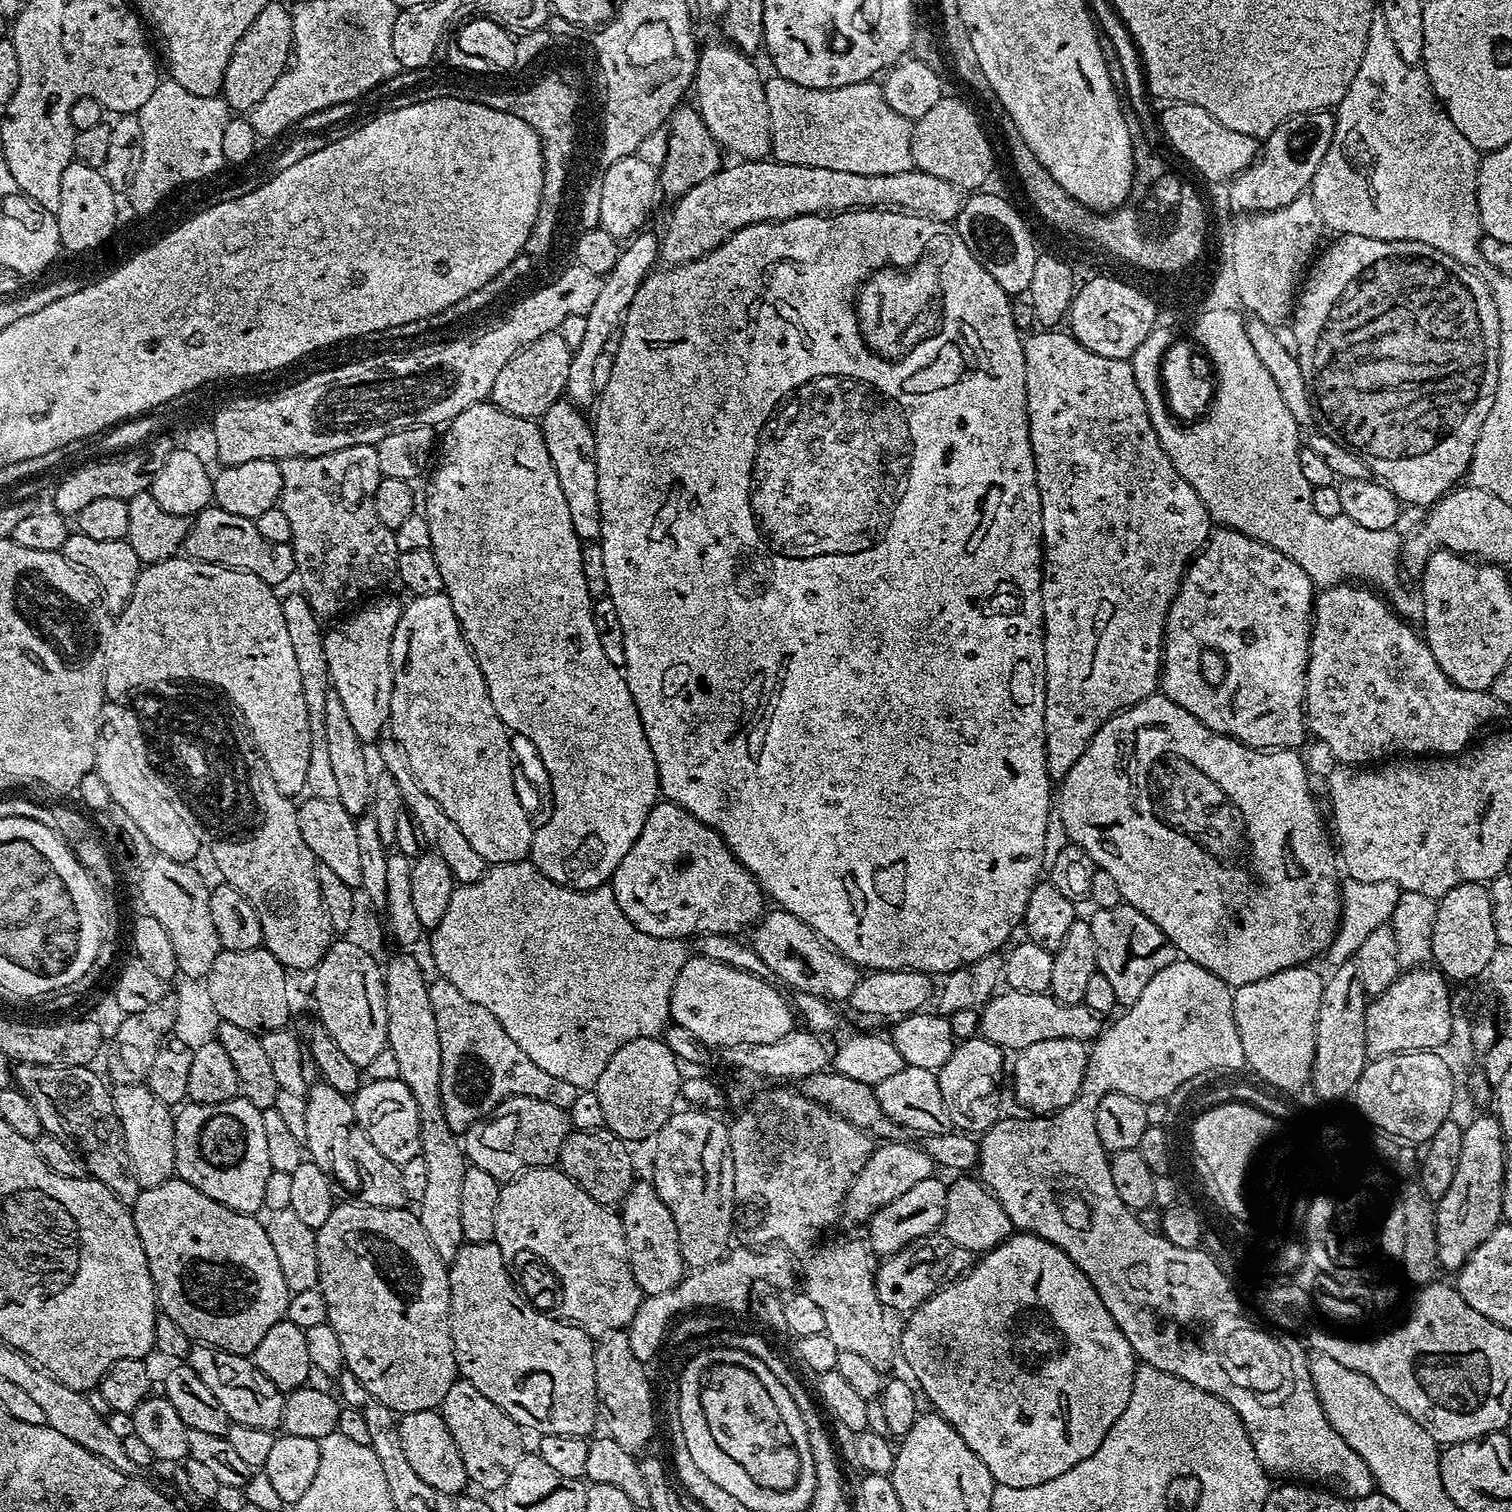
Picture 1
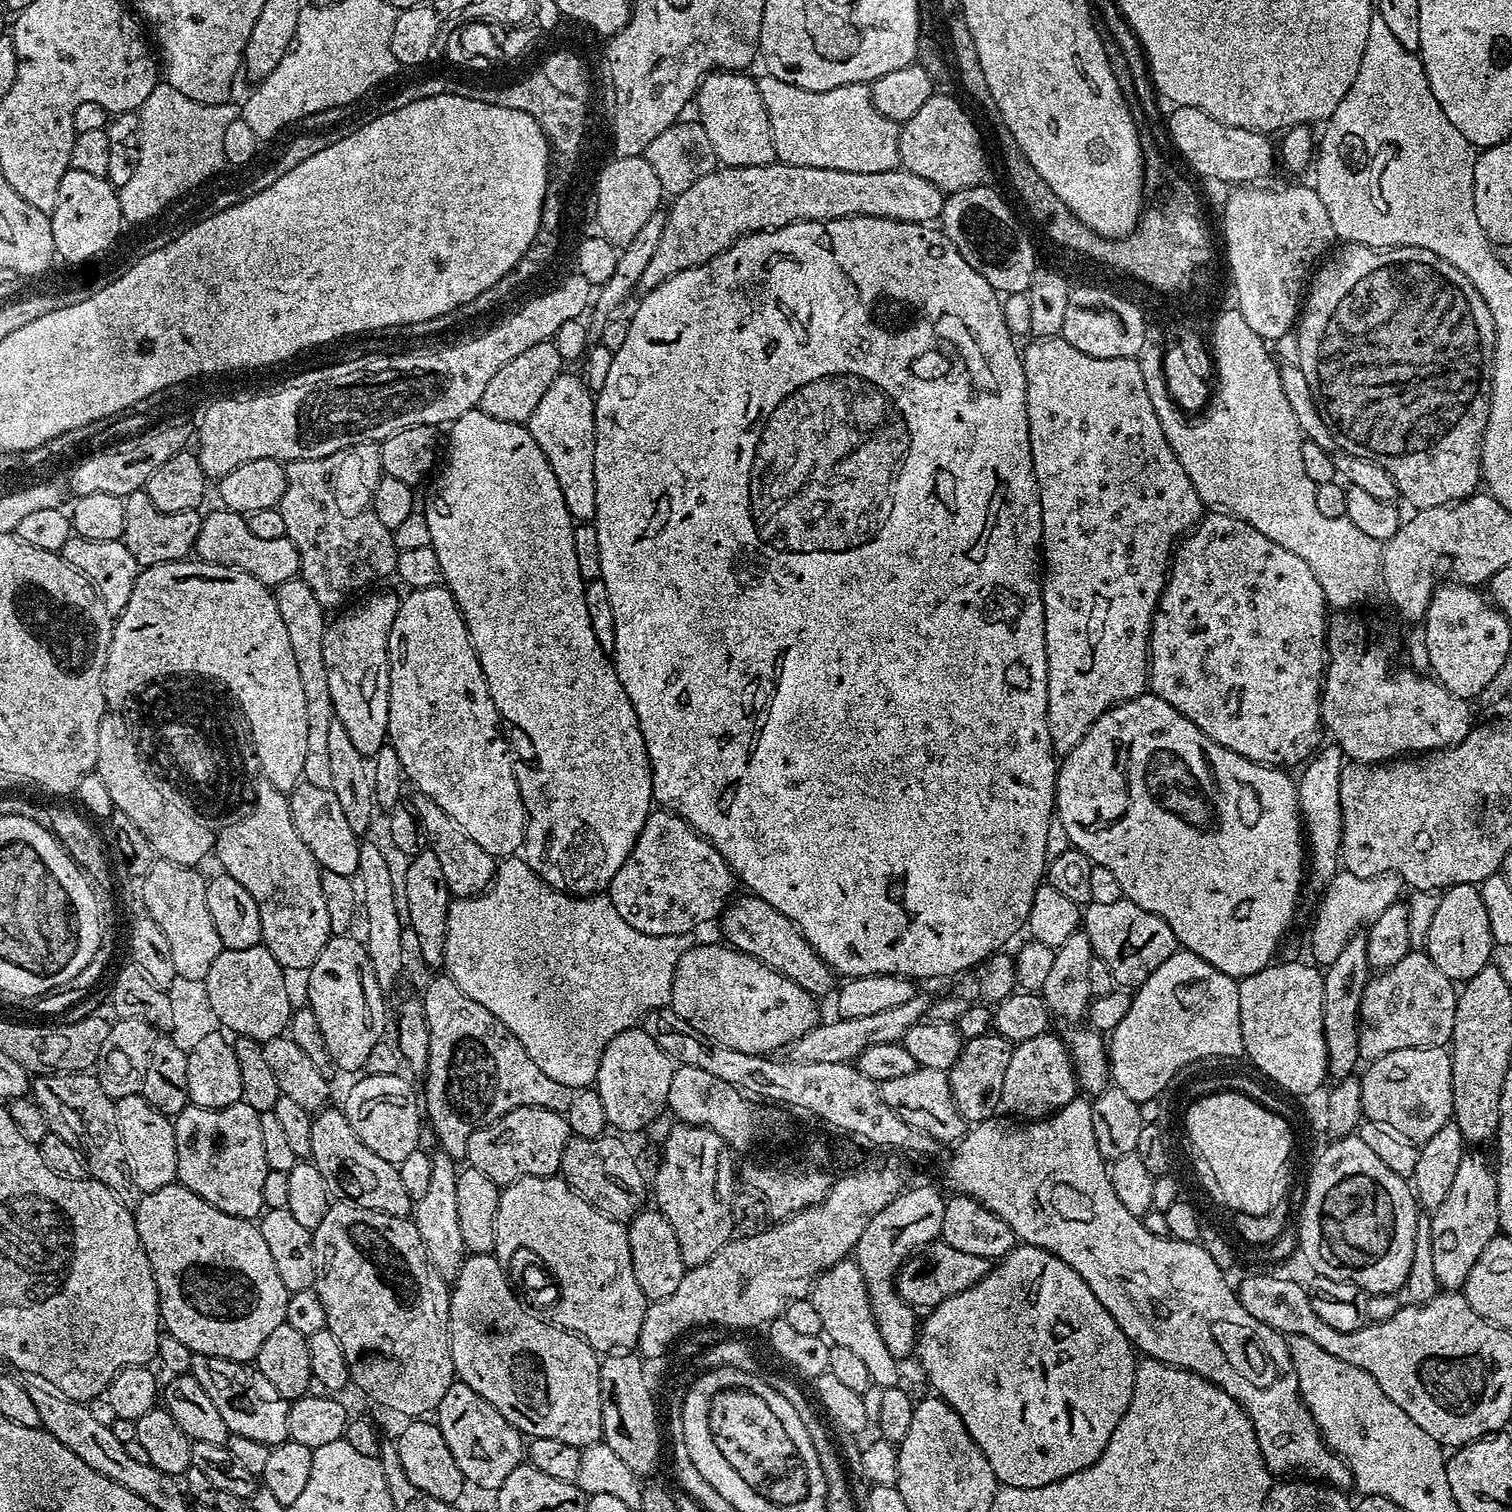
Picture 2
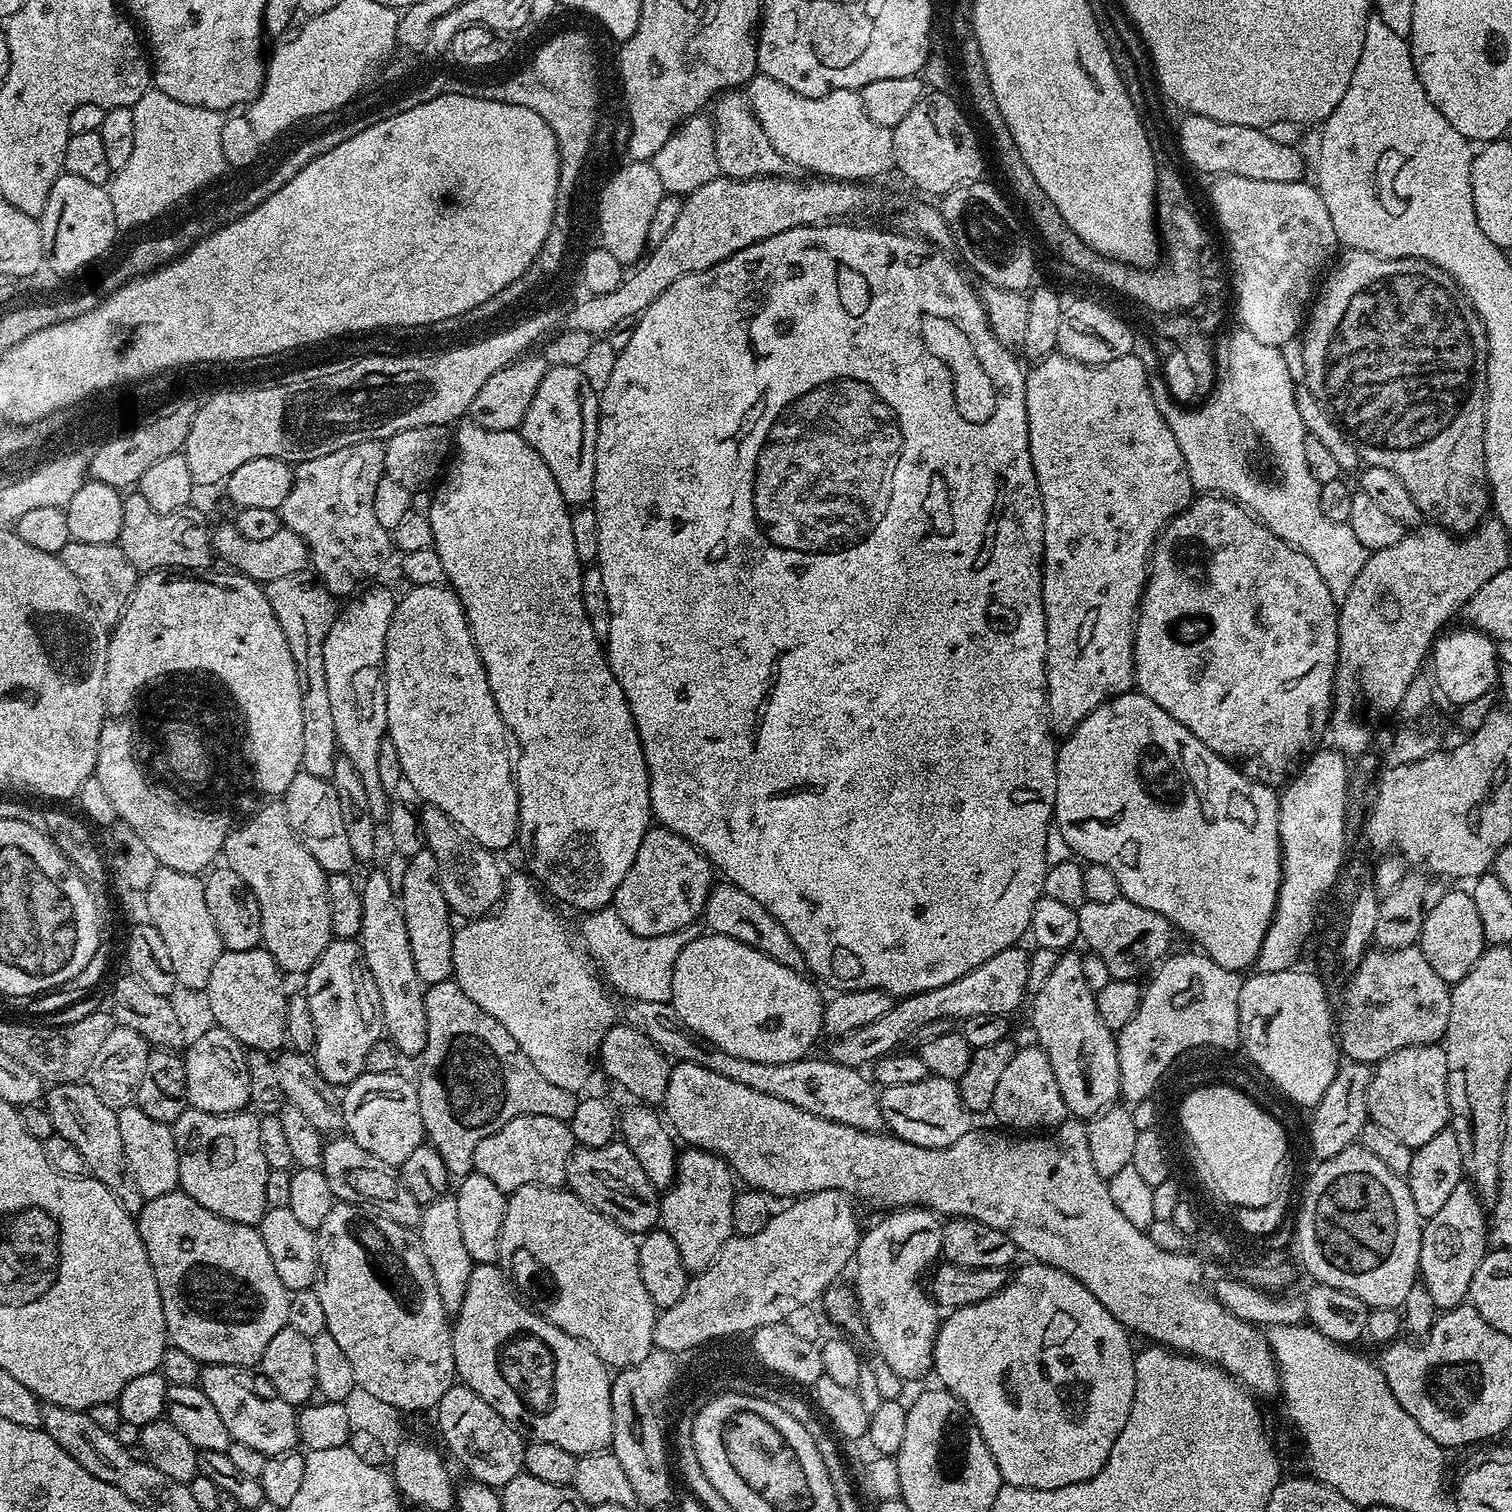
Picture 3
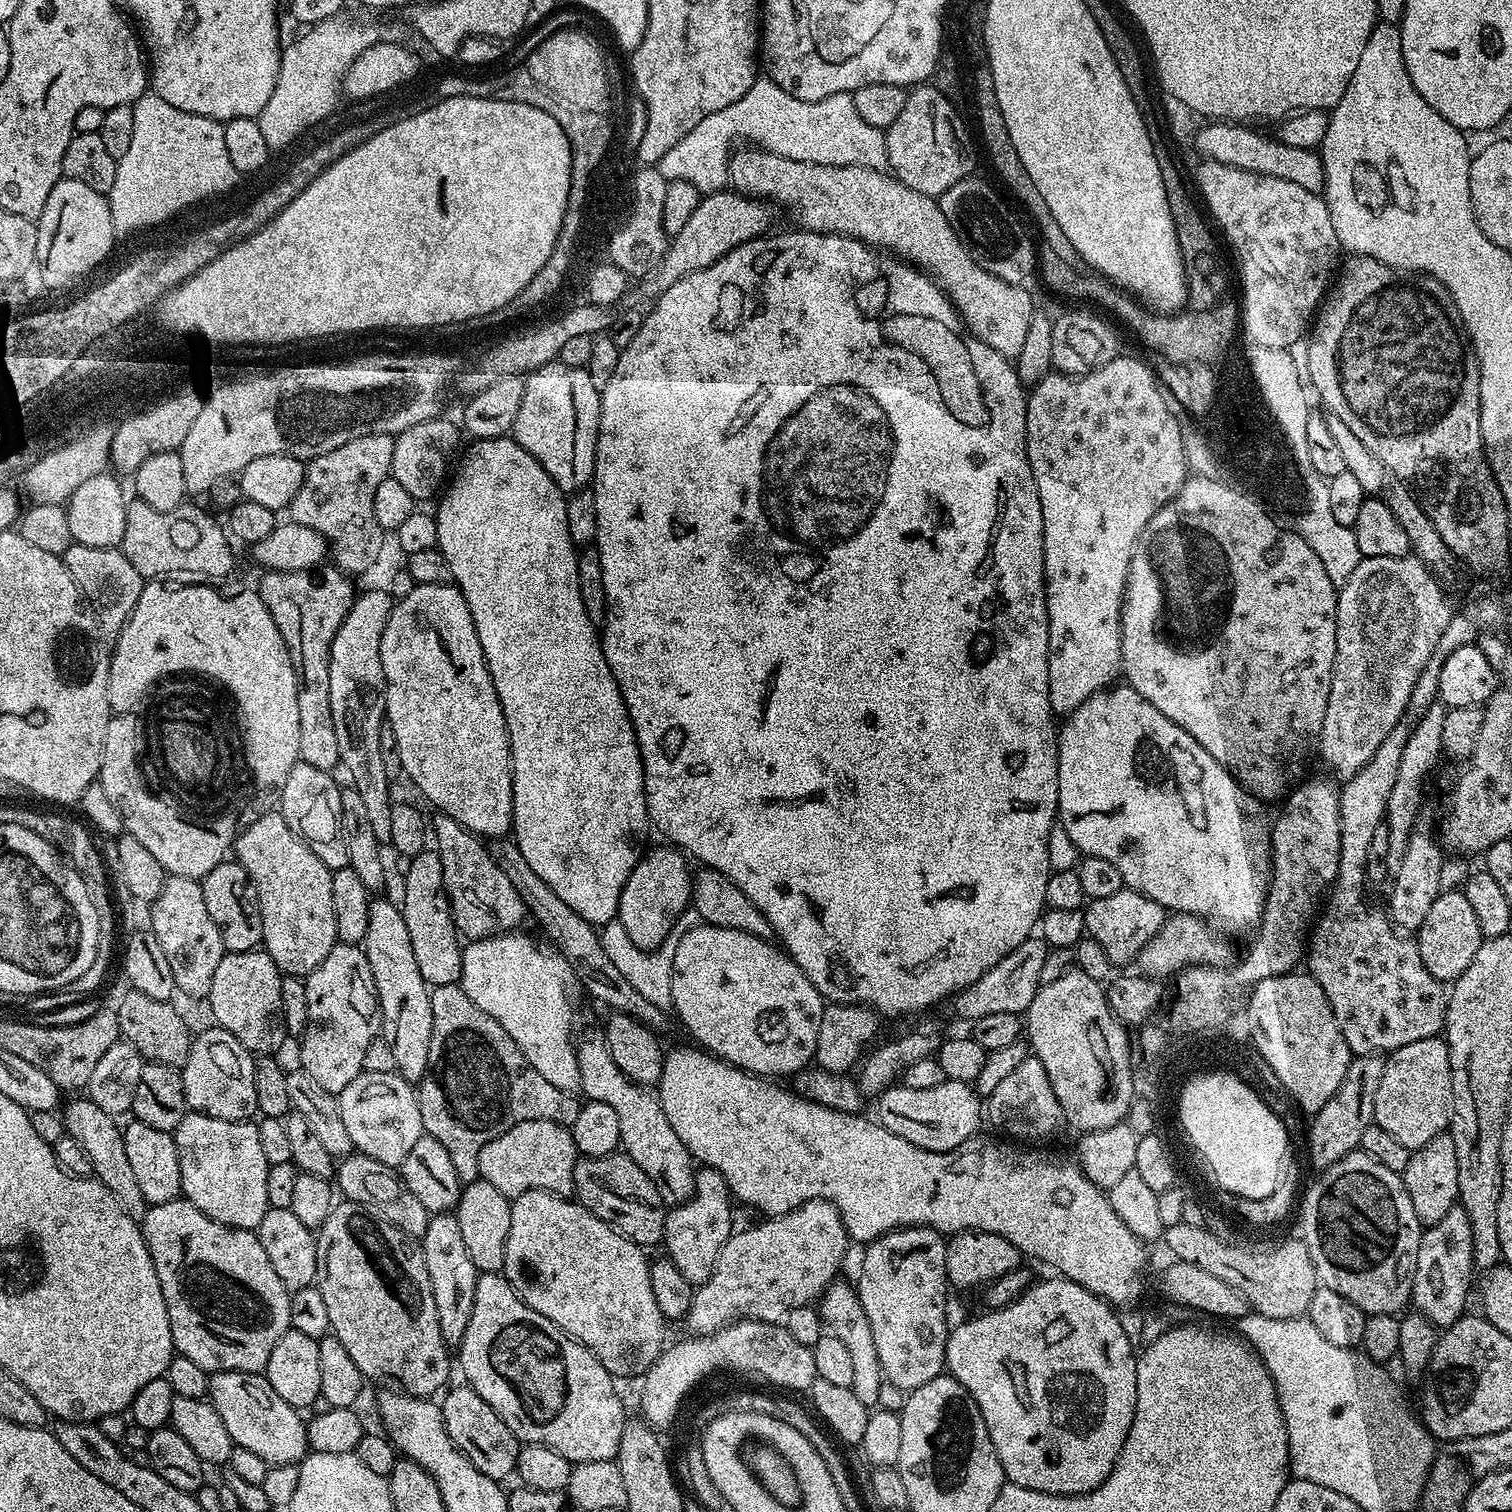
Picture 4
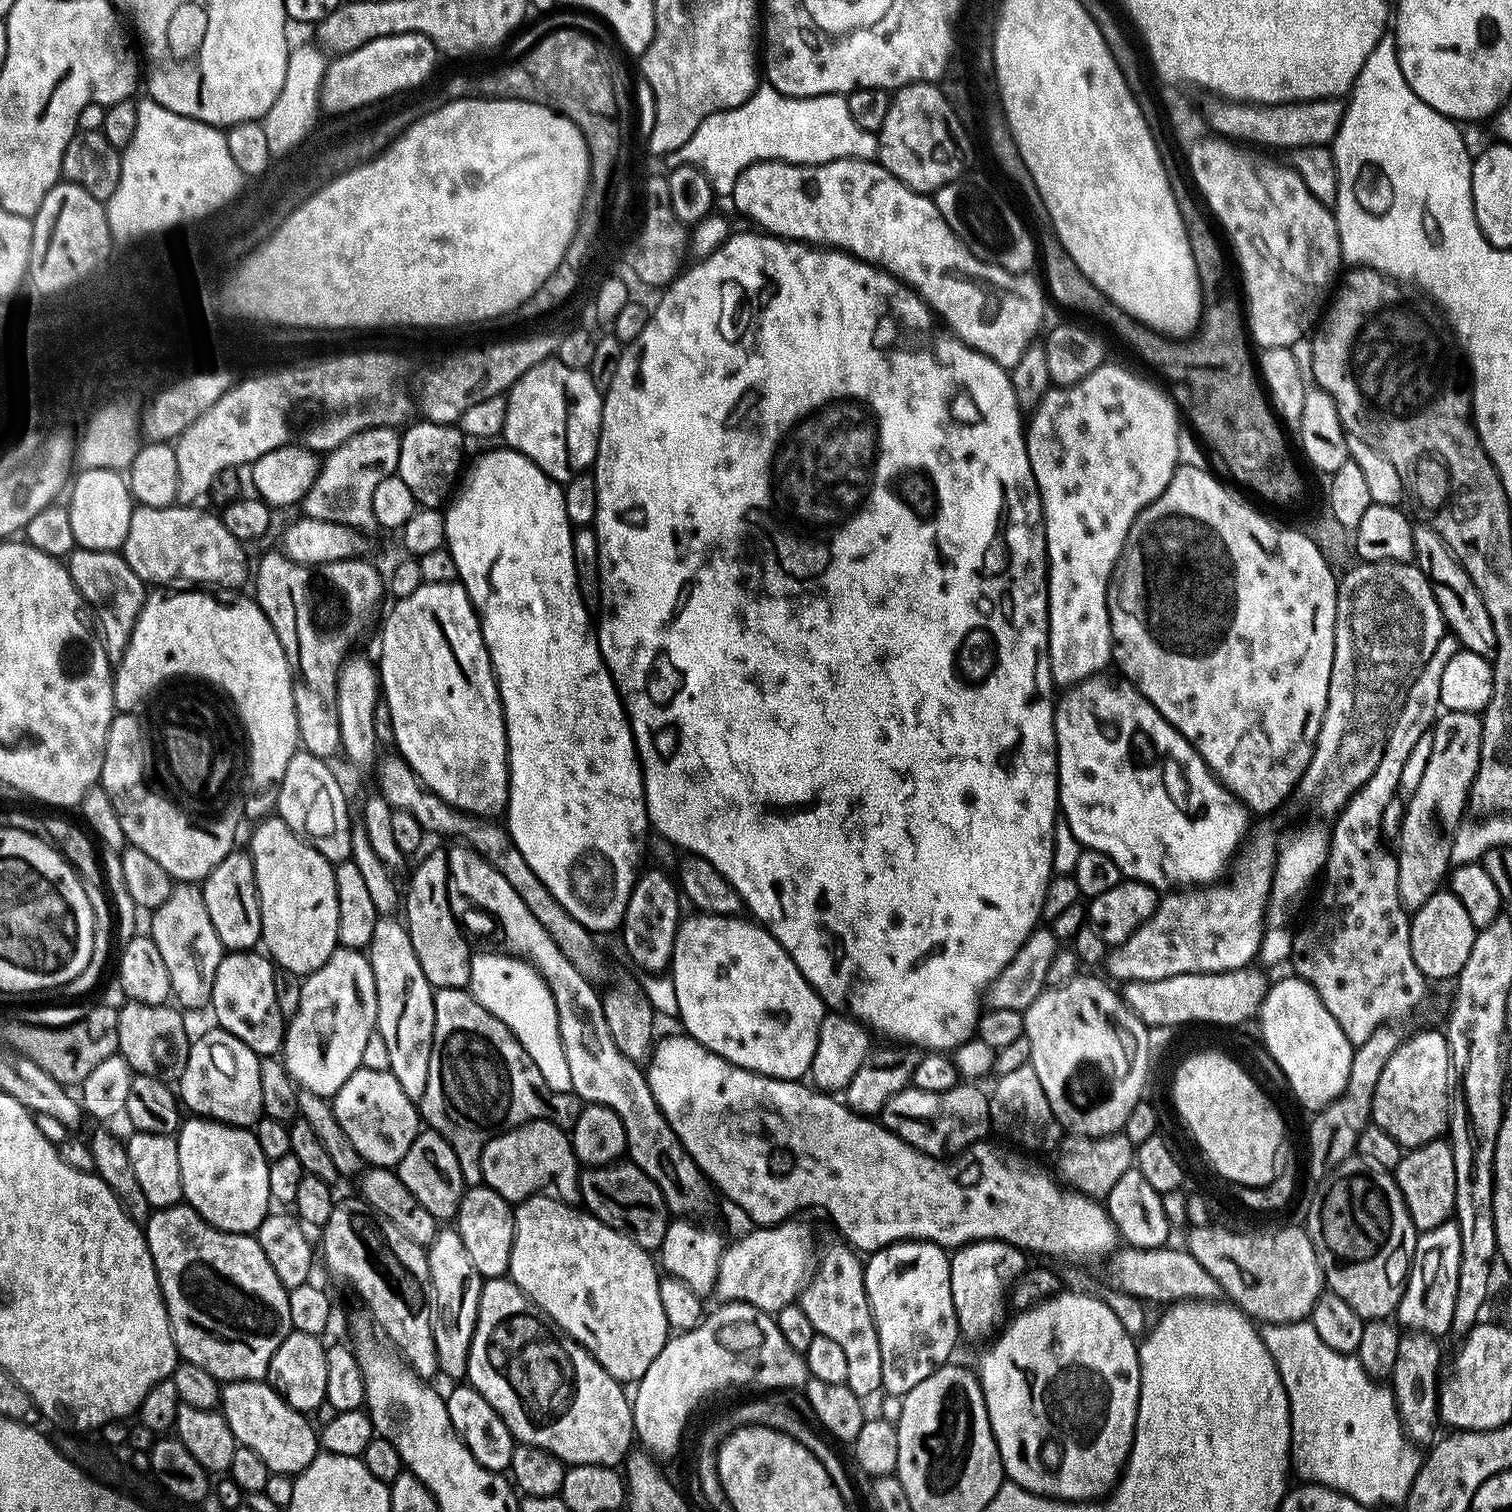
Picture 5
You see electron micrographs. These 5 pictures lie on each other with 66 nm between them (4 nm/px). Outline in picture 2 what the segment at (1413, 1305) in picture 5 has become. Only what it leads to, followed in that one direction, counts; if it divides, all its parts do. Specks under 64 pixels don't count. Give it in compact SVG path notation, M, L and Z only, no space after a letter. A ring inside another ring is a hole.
M1472 1150L1462 1158L1450 1194L1446 1194L1446 1202L1431 1213L1434 1273L1439 1287L1444 1290L1463 1289L1474 1262L1478 1262L1482 1250L1486 1250L1500 1232L1496 1173L1480 1152L1483 1151Z

